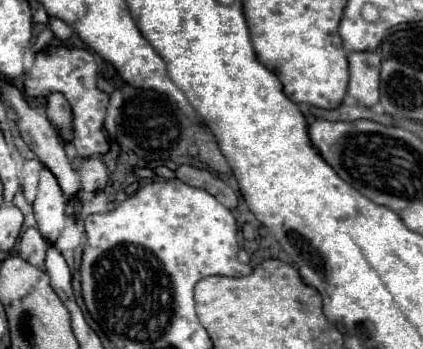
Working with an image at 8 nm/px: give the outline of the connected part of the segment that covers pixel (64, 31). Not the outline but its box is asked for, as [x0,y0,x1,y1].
[50,19,72,41]

